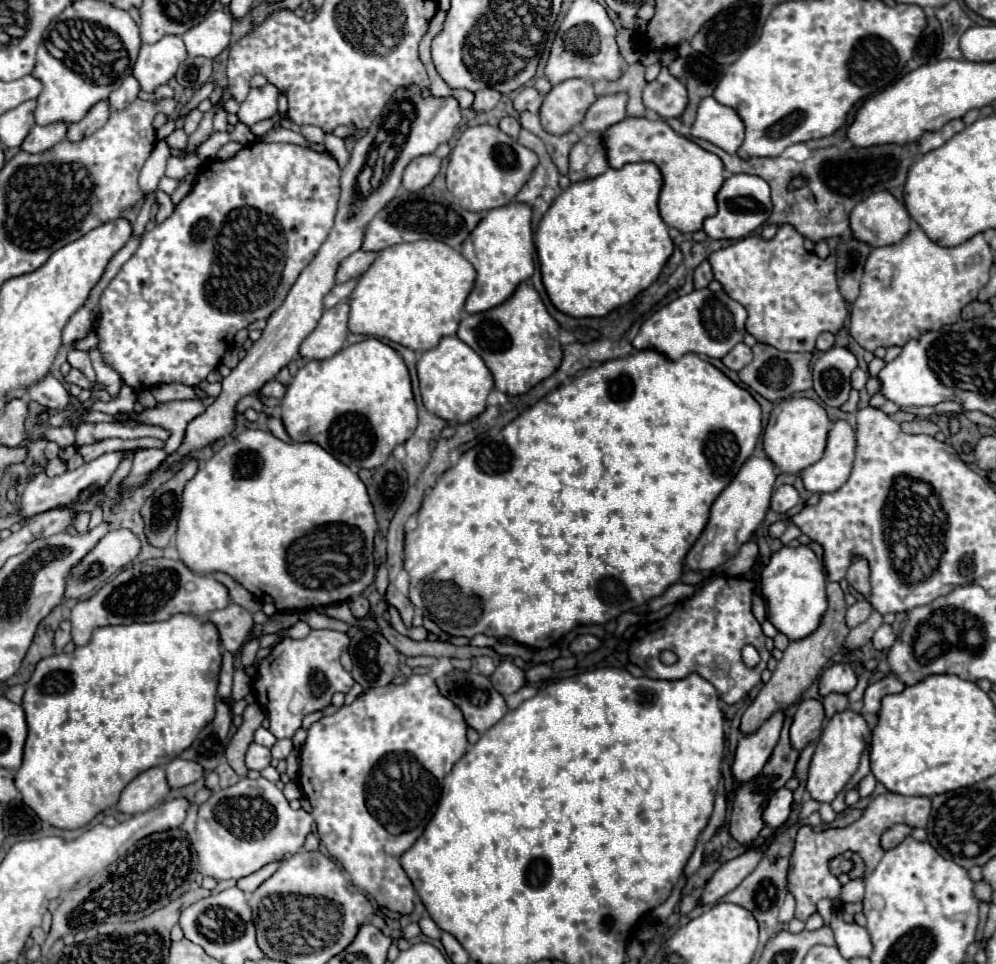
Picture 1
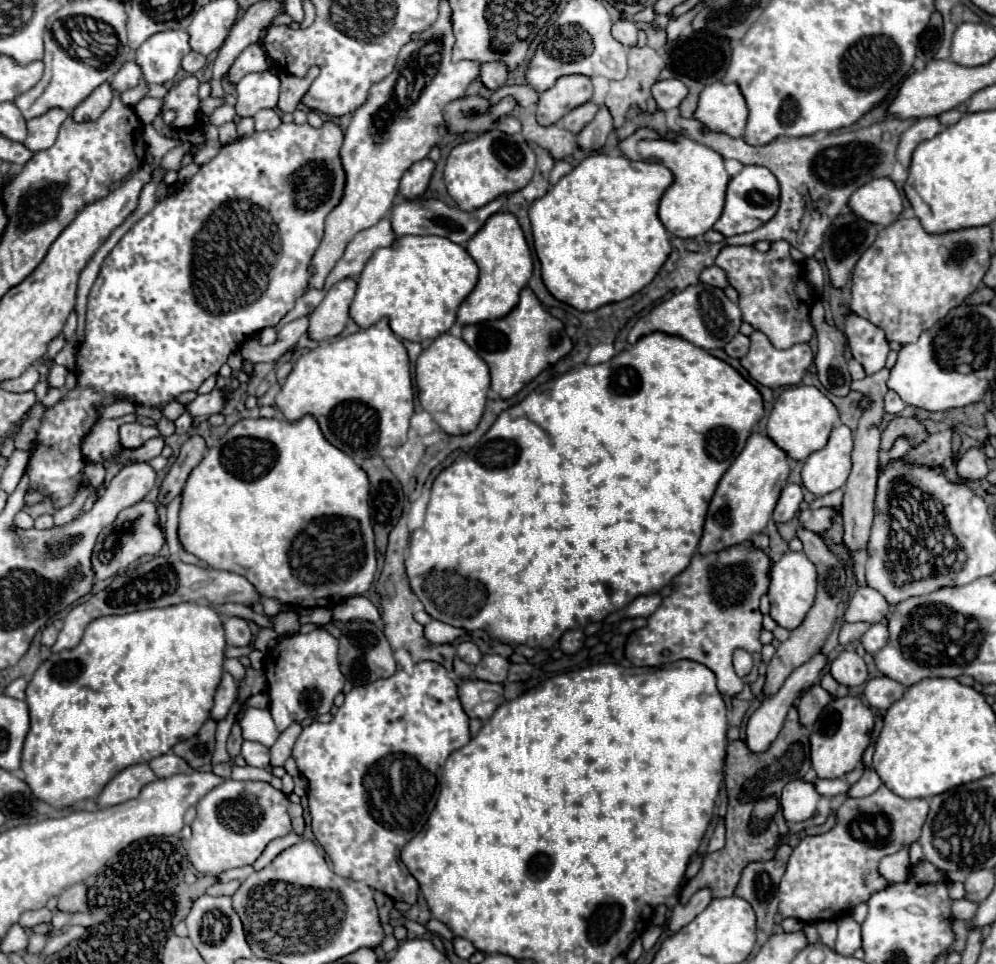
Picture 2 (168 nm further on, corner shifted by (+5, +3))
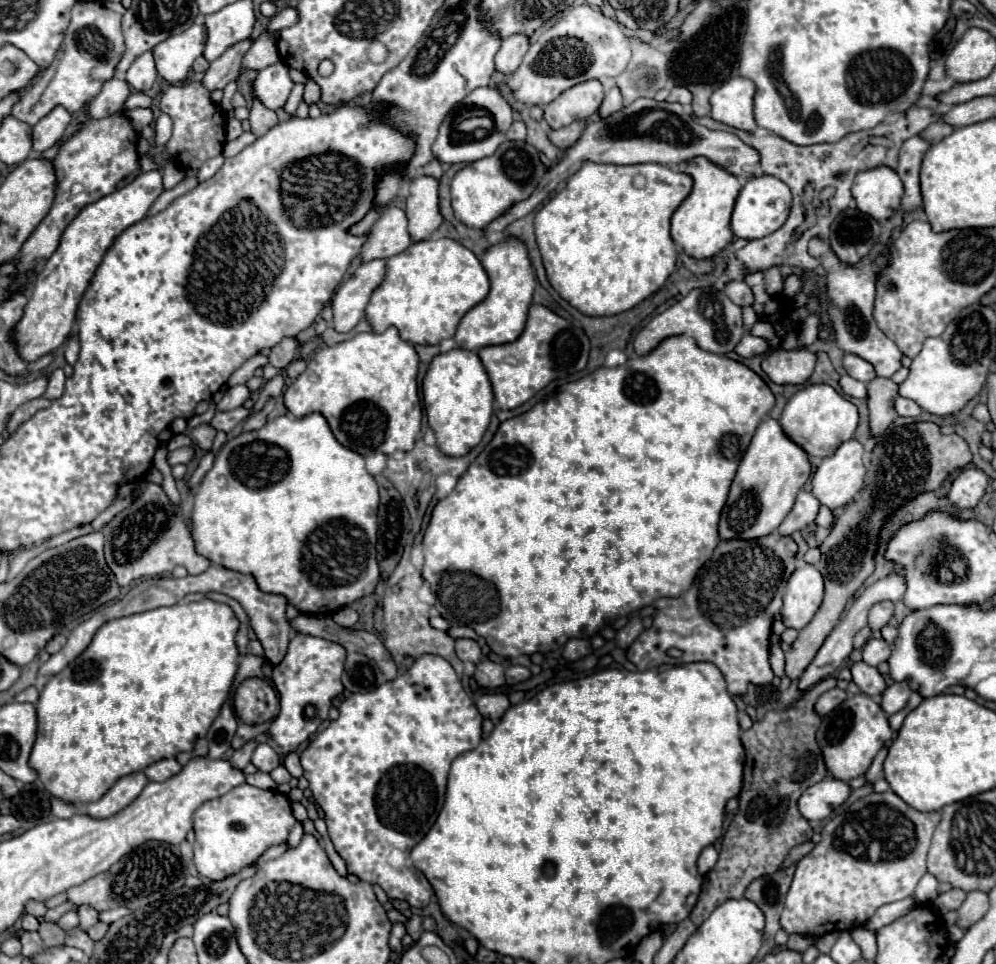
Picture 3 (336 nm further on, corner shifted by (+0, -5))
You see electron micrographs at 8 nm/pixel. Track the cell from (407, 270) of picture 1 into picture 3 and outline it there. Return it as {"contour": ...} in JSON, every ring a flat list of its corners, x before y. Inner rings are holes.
{"contour":[[434,238,434,240,420,240,406,248,402,254,386,260,386,276,384,282,374,290,368,306,366,306,366,320,374,332,384,332,390,326,396,326,400,338,410,344,440,344,446,338,454,338,456,326,462,316,482,302,490,290,488,274,482,268,480,260,462,244,450,238]]}

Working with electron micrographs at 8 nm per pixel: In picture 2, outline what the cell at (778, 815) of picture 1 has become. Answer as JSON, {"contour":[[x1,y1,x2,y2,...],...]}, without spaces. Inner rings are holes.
{"contour":[[793,780,785,786,781,794,781,806,787,822,803,822,815,814,815,806,821,794,811,782]]}

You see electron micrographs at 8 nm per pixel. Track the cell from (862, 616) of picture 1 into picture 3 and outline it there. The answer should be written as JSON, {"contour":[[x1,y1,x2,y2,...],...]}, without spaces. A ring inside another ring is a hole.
{"contour":[[884,600,884,602,876,602,870,612,868,612,868,626,872,632,878,632,882,626,886,626,890,622,894,614,894,602]]}

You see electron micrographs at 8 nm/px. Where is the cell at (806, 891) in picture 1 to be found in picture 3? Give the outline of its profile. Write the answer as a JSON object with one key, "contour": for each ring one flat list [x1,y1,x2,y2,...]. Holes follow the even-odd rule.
{"contour":[[892,790,884,794,868,794,856,800,844,812,836,814,822,830,822,840,806,854,794,872,786,896,786,908,780,916,780,924,788,934,822,936,828,932,842,932,862,926,882,904,896,902,914,894,914,888,926,872,926,852,934,828,940,822,940,812,920,812,908,806]]}

